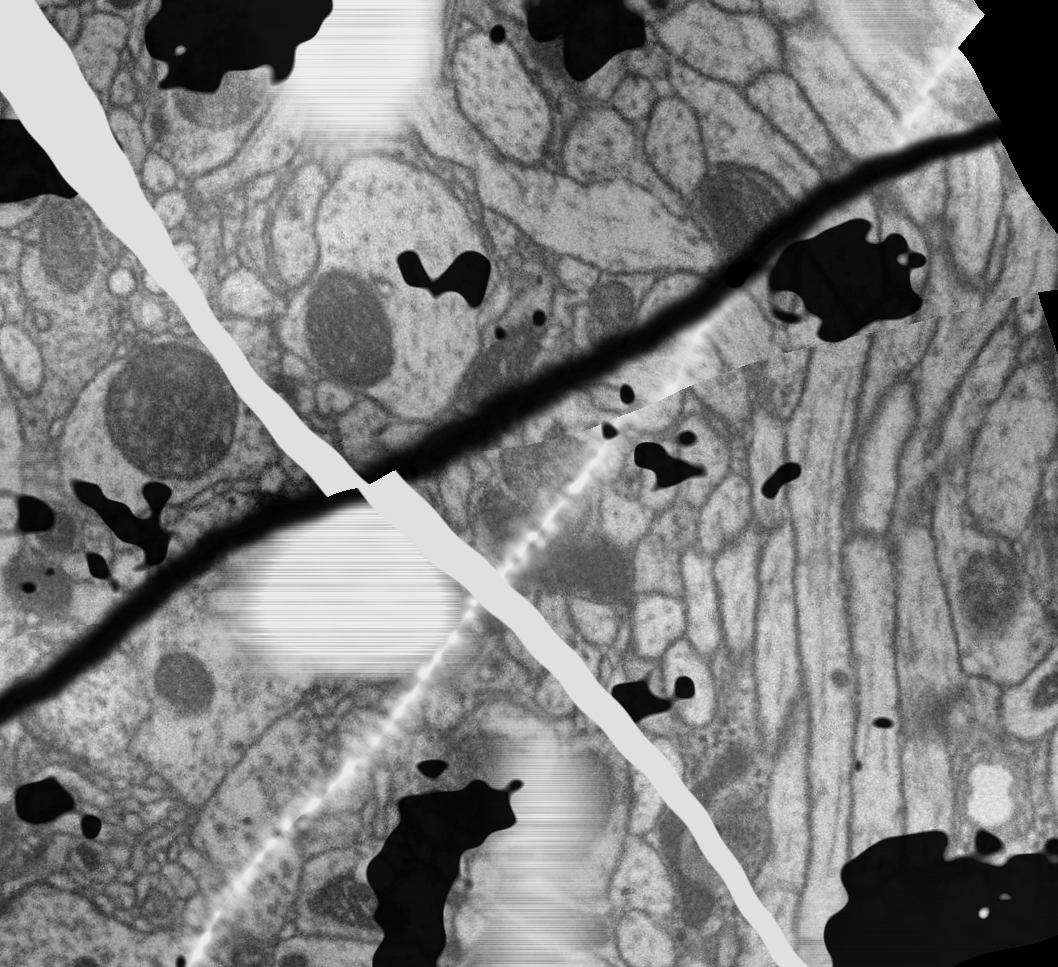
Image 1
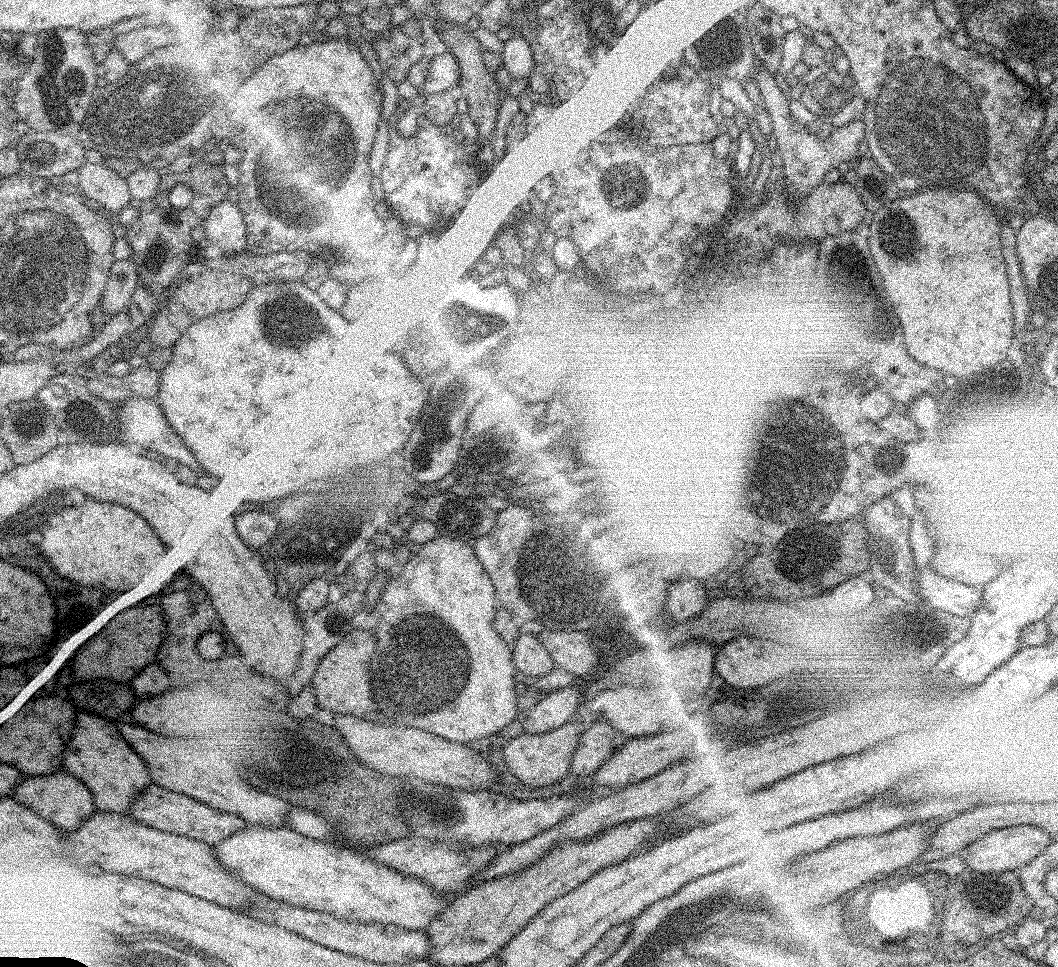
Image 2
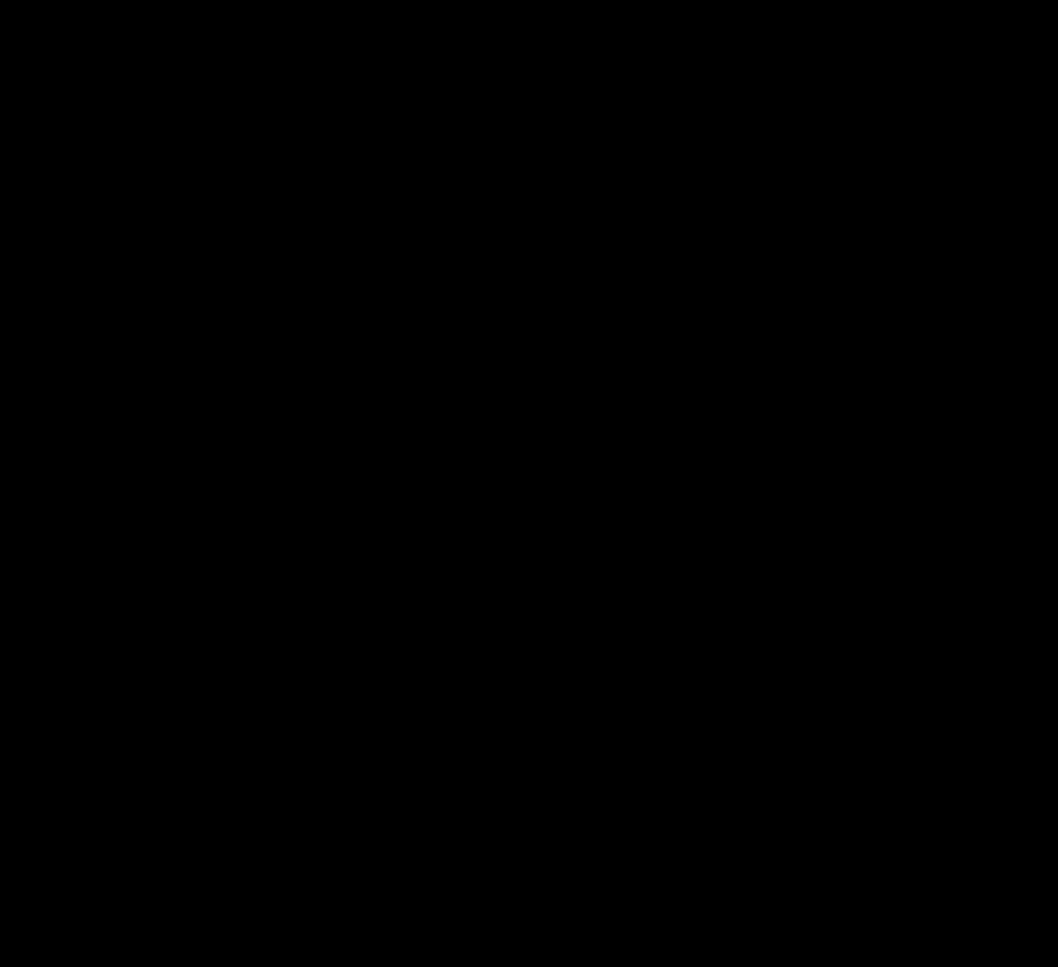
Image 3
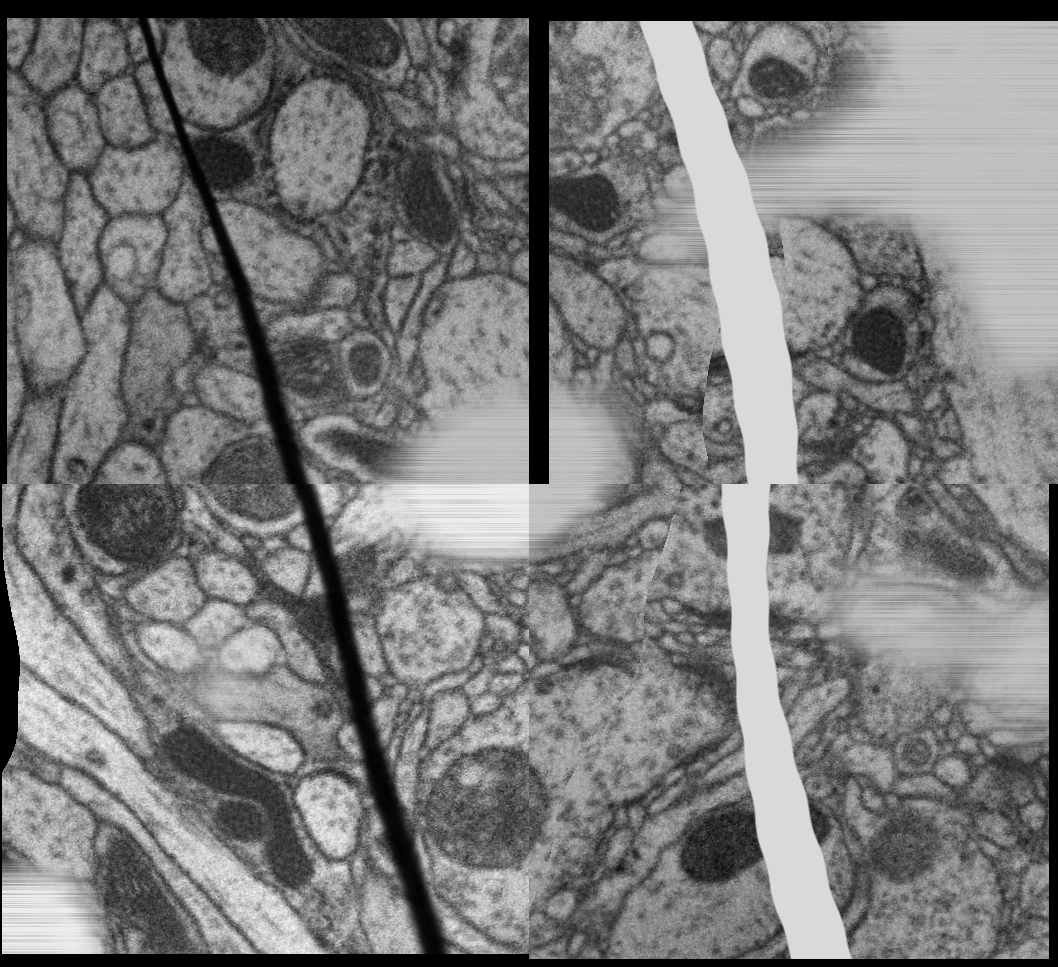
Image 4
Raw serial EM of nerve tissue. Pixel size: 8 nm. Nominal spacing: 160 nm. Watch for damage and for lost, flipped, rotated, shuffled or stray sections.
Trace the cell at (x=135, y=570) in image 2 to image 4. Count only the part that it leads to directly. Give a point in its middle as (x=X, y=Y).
(x=319, y=143)

